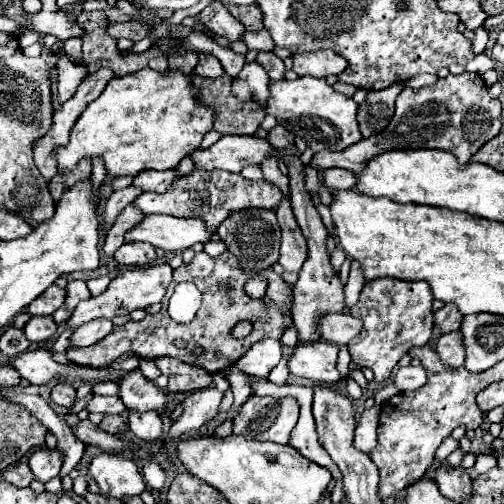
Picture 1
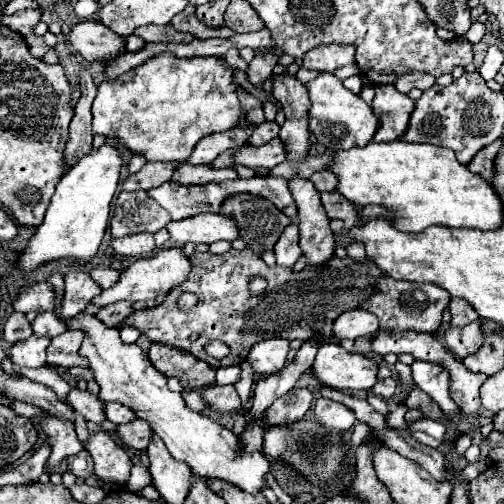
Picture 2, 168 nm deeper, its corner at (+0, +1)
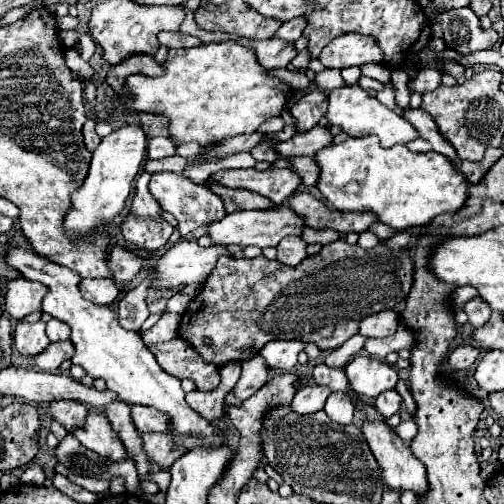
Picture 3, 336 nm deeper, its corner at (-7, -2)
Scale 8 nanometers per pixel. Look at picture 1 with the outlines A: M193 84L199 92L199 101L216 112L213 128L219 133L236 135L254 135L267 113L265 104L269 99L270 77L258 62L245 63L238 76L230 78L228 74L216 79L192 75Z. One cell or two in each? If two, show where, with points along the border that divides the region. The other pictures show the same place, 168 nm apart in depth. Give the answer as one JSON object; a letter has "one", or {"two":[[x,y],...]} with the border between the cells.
{"A":{"two":[[233,78],[230,85],[231,91],[242,100],[254,100],[263,108]]}}

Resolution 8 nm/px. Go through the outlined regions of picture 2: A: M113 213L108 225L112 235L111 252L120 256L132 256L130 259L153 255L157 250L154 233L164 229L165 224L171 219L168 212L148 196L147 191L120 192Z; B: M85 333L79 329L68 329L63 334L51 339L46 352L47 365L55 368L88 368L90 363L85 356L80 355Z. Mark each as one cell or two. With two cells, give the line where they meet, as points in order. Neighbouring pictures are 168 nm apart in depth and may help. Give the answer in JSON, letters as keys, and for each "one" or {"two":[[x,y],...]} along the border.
{"A":{"two":[[153,233],[142,231],[112,239]]},"B":"one"}

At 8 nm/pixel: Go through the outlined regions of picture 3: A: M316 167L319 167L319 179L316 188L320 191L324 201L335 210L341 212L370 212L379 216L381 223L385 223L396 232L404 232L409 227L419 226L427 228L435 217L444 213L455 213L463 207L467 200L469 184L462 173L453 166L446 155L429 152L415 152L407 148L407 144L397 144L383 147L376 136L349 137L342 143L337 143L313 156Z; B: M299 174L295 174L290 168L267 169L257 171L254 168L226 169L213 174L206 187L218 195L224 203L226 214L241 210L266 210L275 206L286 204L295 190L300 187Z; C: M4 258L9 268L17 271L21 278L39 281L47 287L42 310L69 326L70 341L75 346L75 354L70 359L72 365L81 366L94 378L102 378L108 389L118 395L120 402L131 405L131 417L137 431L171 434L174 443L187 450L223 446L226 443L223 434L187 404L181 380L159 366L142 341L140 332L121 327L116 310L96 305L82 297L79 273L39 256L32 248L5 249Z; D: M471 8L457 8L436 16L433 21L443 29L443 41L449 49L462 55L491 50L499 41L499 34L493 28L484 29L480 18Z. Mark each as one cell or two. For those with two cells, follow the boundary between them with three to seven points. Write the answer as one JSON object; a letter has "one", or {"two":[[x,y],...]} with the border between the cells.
{"A":"one","B":{"two":[[211,179],[233,188],[247,188],[258,192],[266,196],[275,205]]},"C":{"two":[[131,405],[153,406],[160,412],[163,412],[169,420],[170,433]]},"D":"one"}

